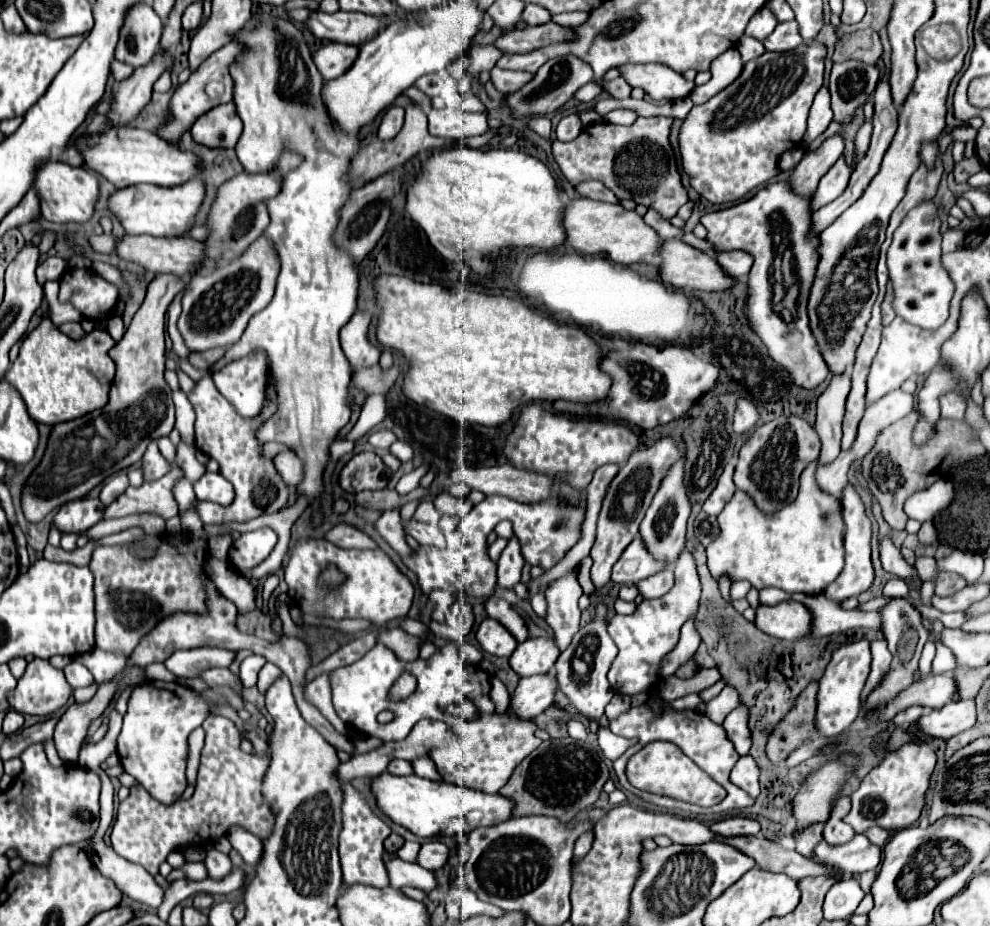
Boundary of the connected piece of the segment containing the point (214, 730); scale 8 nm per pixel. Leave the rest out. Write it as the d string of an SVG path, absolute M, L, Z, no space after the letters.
M208 715L202 729L206 731L206 745L202 749L196 791L188 801L178 799L174 805L162 805L152 799L140 783L136 783L130 787L128 799L120 803L118 817L112 827L112 847L120 857L142 865L150 875L158 873L160 863L166 861L170 851L184 849L188 845L206 847L216 837L226 835L232 825L242 825L260 839L266 839L272 831L274 815L264 805L260 793L262 777L270 765L270 753L242 753L240 731L228 717Z

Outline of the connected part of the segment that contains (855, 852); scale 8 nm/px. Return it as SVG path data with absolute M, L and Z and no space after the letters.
M856 835L850 843L842 847L830 847L826 841L822 841L816 847L816 861L828 863L840 871L860 875L864 871L876 869L880 863L882 849L868 841L866 835Z

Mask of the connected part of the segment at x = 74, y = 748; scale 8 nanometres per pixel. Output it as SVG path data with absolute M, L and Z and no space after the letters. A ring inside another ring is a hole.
M116 677L108 683L102 683L98 687L96 695L88 703L68 707L68 711L58 721L56 731L54 731L54 743L56 743L58 755L64 763L68 763L68 765L78 763L78 751L88 733L88 725L104 713L104 709L108 707L108 703L116 691L116 683L118 683Z

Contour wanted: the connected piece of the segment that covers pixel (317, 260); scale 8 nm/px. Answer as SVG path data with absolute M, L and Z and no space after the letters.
M282 15L262 17L254 27L242 27L238 33L234 33L232 39L238 39L238 43L246 47L246 55L242 55L242 59L238 59L234 67L230 67L230 75L234 79L234 103L244 123L244 131L236 145L236 155L240 163L248 173L268 173L276 167L282 147L298 151L304 157L304 161L298 169L290 171L284 177L282 191L274 199L266 201L272 221L264 235L268 235L274 241L276 251L280 255L280 275L276 283L276 293L270 305L250 319L242 339L236 345L228 347L224 357L212 370L218 371L230 361L238 359L238 351L246 351L246 347L262 347L264 351L268 351L272 361L274 393L278 395L278 411L258 427L256 437L260 439L260 443L284 443L302 459L304 479L302 483L298 483L296 495L304 495L312 501L318 501L324 491L322 473L330 459L330 445L338 437L340 429L350 421L350 407L346 407L350 365L340 349L338 333L356 311L358 273L352 267L350 255L334 247L332 233L338 225L336 211L348 201L350 195L350 187L344 183L342 177L348 171L350 159L358 153L360 141L358 135L334 129L322 101L324 79L312 61L312 53L302 29L292 19Z

